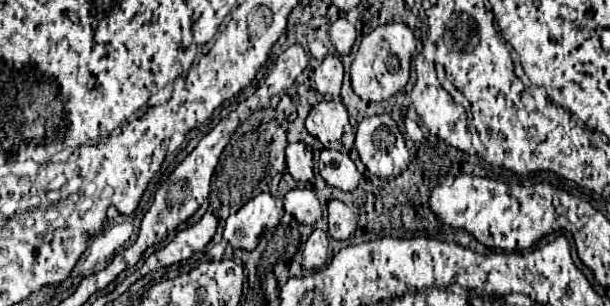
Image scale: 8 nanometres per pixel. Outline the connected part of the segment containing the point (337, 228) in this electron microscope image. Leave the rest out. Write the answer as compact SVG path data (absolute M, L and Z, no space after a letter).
M340 200L328 202L328 234L334 240L348 240L356 232L354 212Z

